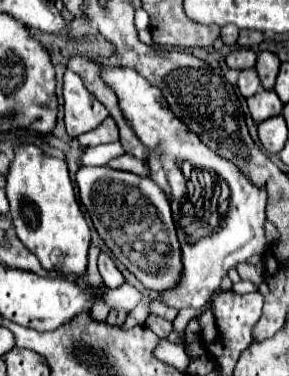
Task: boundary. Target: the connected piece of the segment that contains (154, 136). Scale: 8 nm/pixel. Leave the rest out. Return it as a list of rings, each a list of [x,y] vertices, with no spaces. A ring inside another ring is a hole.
[[[100,65],[100,79],[116,93],[124,119],[148,153],[152,153],[152,163],[160,163],[170,187],[168,199],[182,249],[182,275],[176,287],[160,293],[160,299],[168,307],[200,309],[214,297],[232,267],[270,249],[264,231],[268,195],[262,187],[250,183],[250,177],[242,175],[238,165],[210,151],[210,147],[166,107],[160,87],[150,85],[134,69]],[[182,163],[190,163],[196,177],[186,177]]]

